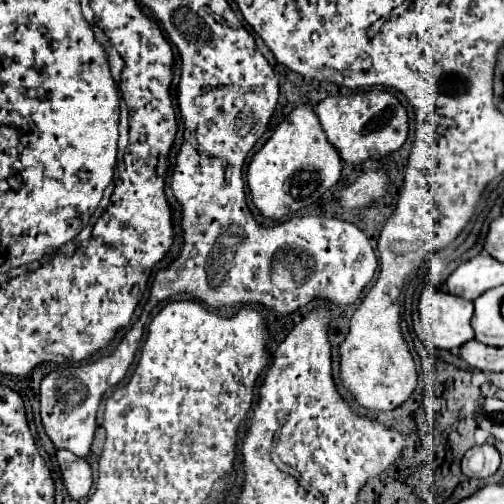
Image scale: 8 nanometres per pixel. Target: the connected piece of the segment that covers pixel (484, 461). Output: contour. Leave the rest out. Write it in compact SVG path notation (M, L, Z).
M482 444L470 448L462 458L462 474L466 478L488 478L496 474L500 466L500 454L492 444Z

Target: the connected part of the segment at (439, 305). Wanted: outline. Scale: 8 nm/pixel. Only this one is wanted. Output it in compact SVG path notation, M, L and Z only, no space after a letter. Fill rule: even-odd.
M428 284L422 292L420 298L420 306L418 306L418 314L420 314L420 338L424 342L428 342L430 346L438 348L438 350L456 350L458 346L462 346L464 342L474 338L474 330L470 326L470 318L472 318L472 302L460 298L460 296L452 296L448 292L442 292L438 288L434 288L432 284Z

